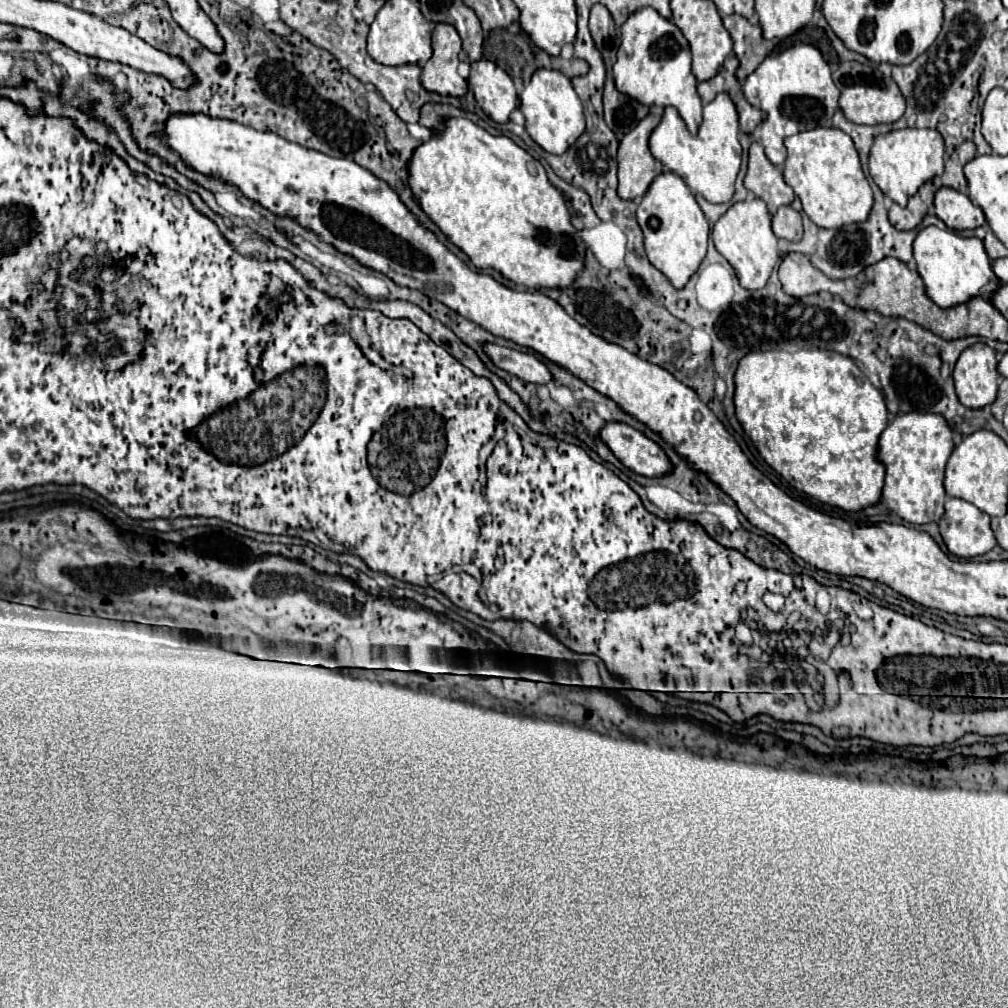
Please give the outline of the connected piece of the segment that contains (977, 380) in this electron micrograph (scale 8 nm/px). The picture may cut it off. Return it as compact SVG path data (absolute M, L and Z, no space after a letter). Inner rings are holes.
M974 343L962 351L952 377L956 395L964 407L980 409L996 399L1002 381L996 365L996 351L986 343Z

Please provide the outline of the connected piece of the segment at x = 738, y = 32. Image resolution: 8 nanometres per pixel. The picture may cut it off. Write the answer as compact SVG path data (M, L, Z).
M736 13L724 17L724 27L732 35L734 53L740 59L740 69L736 75L744 81L748 73L752 73L752 69L756 69L756 65L760 65L760 61L764 61L764 57L772 51L774 43L762 37L760 25L752 25L746 17Z

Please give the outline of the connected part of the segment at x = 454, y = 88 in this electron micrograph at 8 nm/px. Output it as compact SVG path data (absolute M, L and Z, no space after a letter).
M436 23L432 35L434 55L422 69L422 85L428 91L440 95L462 97L468 91L466 79L458 75L458 55L460 55L460 37L458 31L448 23Z

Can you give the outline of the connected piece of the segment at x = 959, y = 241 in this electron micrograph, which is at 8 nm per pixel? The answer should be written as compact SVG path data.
M934 225L918 231L914 239L914 261L916 269L924 281L926 295L940 307L962 305L972 297L990 299L994 289L1000 287L998 277L992 271L988 255L984 253L982 241L976 237L960 237L952 231L942 231Z

